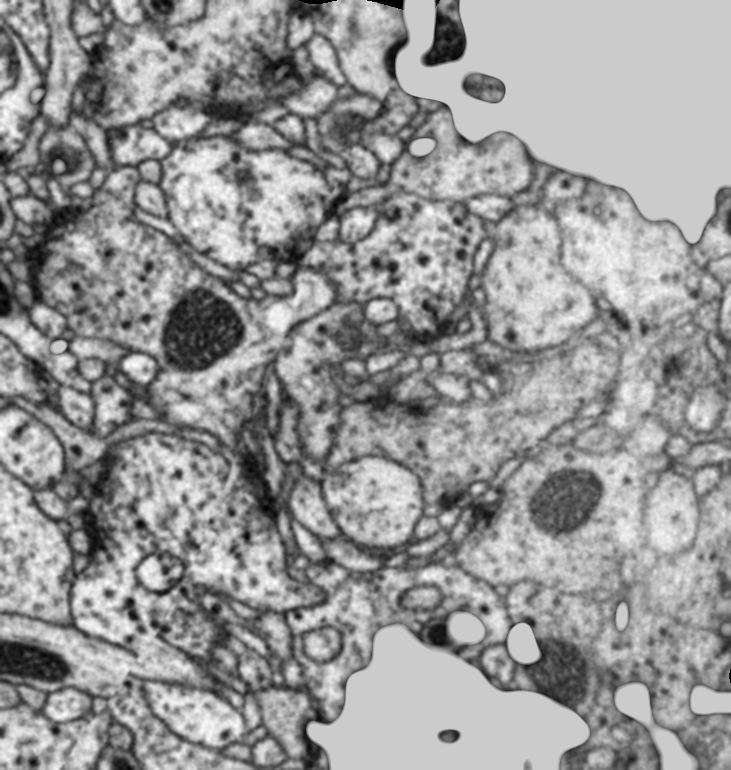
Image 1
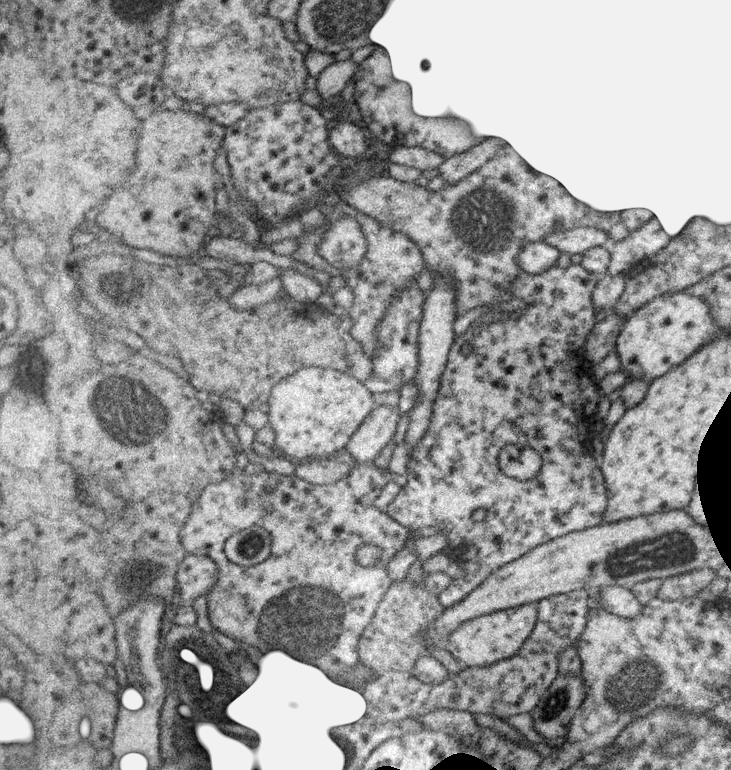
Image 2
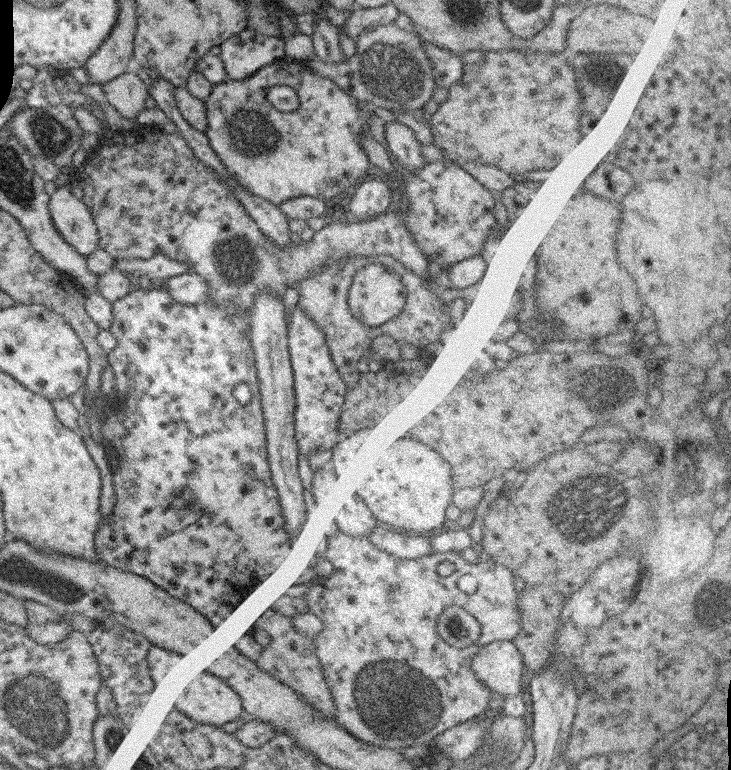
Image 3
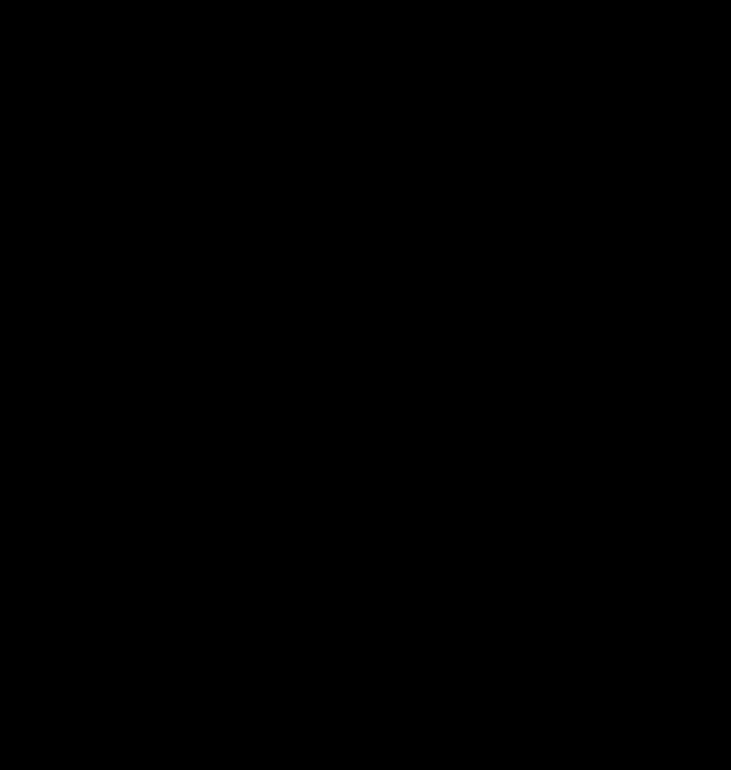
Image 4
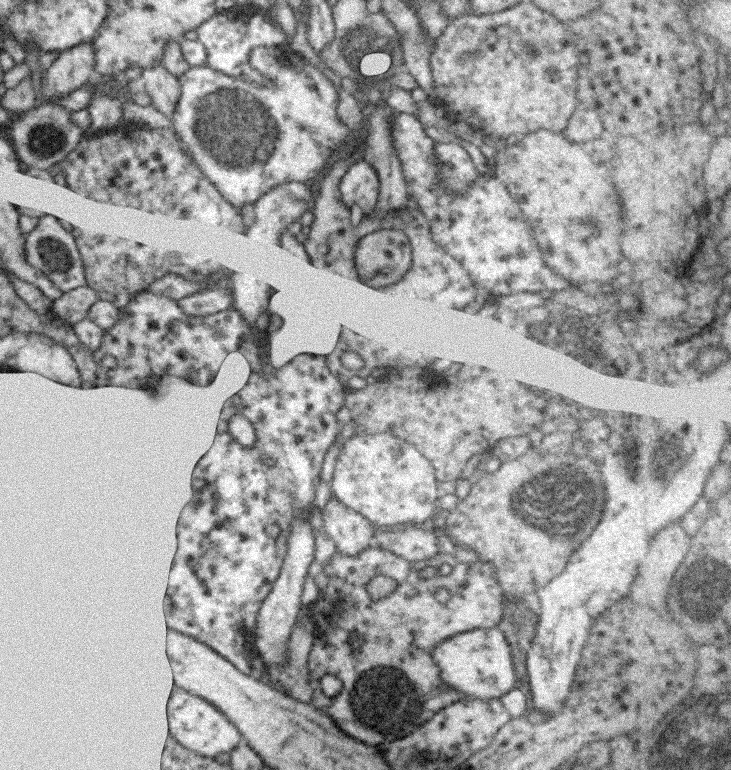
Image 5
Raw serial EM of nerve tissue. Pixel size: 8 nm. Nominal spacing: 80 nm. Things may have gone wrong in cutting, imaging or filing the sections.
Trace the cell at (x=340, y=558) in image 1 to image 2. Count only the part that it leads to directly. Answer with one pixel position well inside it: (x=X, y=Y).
(x=324, y=473)

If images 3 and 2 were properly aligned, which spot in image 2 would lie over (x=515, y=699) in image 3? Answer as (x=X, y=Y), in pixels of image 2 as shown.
(x=183, y=610)

